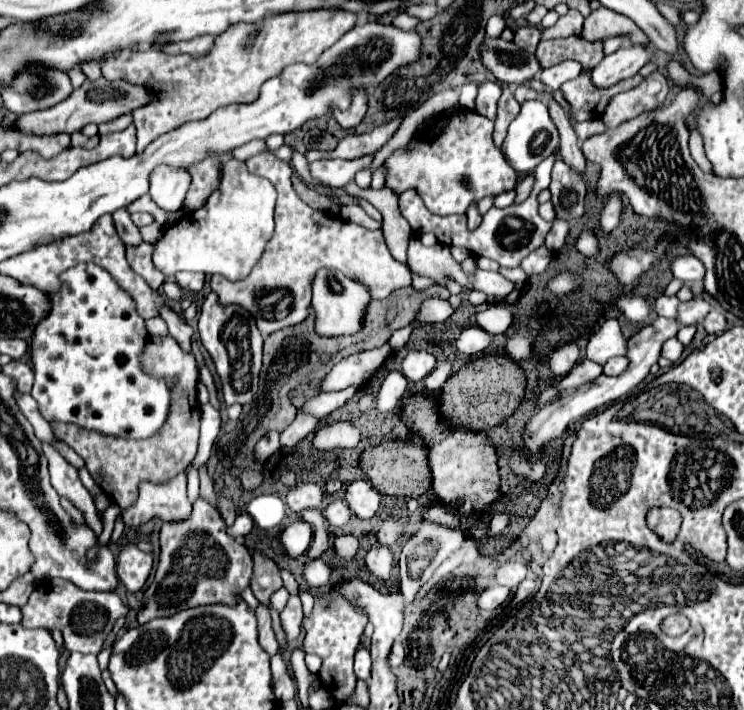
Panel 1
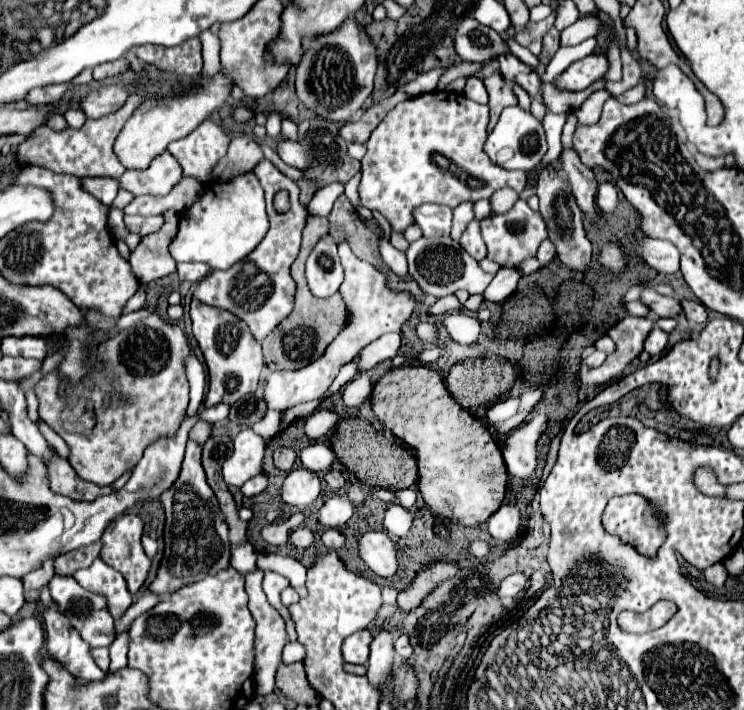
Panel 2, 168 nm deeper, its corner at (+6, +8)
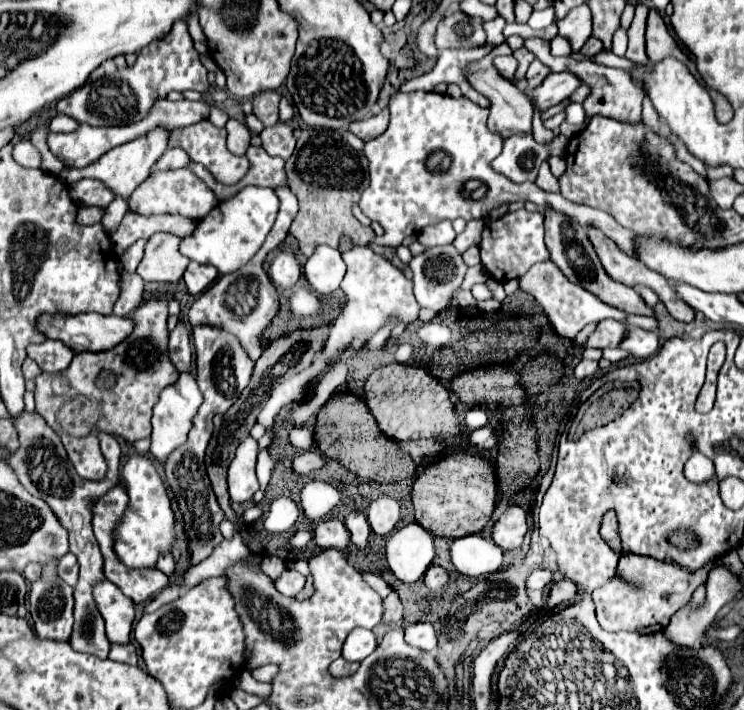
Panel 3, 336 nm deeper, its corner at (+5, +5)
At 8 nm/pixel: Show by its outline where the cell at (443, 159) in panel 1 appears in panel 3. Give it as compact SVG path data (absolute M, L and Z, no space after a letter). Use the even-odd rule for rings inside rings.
M397 91L389 99L389 111L391 121L387 131L365 143L371 185L359 201L361 211L385 229L379 245L399 247L407 235L417 235L427 225L445 219L453 221L457 217L463 217L465 221L483 219L501 205L513 201L533 201L541 209L553 209L577 219L583 227L591 225L601 229L619 245L619 249L635 257L635 233L613 221L609 213L565 201L561 193L547 193L535 183L513 183L505 175L493 171L491 161L501 153L503 139L499 133L489 131L489 111L475 105L467 97L453 99L433 91Z

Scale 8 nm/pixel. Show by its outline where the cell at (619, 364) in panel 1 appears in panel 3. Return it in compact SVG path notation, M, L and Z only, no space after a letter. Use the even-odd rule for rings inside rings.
M583 359L583 361L575 367L575 377L579 377L579 379L591 377L591 375L595 375L597 367L599 367L597 361L587 361L587 359Z

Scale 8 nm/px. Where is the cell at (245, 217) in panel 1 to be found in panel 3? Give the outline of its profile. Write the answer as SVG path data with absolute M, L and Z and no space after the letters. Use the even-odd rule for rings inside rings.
M245 187L235 197L219 203L203 221L199 221L193 235L181 241L181 253L201 265L213 265L221 275L241 269L263 245L279 211L279 199L273 189Z

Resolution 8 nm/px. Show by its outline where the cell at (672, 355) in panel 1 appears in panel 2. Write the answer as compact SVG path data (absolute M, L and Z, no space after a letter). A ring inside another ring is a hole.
M656 326L656 330L652 330L648 334L648 338L644 342L644 350L650 352L652 356L658 356L666 350L666 344L668 344L668 334Z

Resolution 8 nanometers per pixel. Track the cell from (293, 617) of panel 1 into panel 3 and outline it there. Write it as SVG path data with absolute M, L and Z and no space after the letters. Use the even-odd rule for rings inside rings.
M285 569L285 573L281 573L279 581L275 583L275 587L287 597L295 597L303 589L303 585L305 585L305 575L293 569Z

